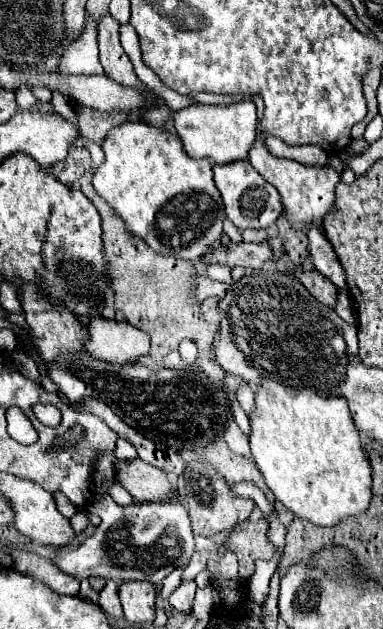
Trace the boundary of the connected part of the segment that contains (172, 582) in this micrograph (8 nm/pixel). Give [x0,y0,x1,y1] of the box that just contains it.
[160,567,182,599]

